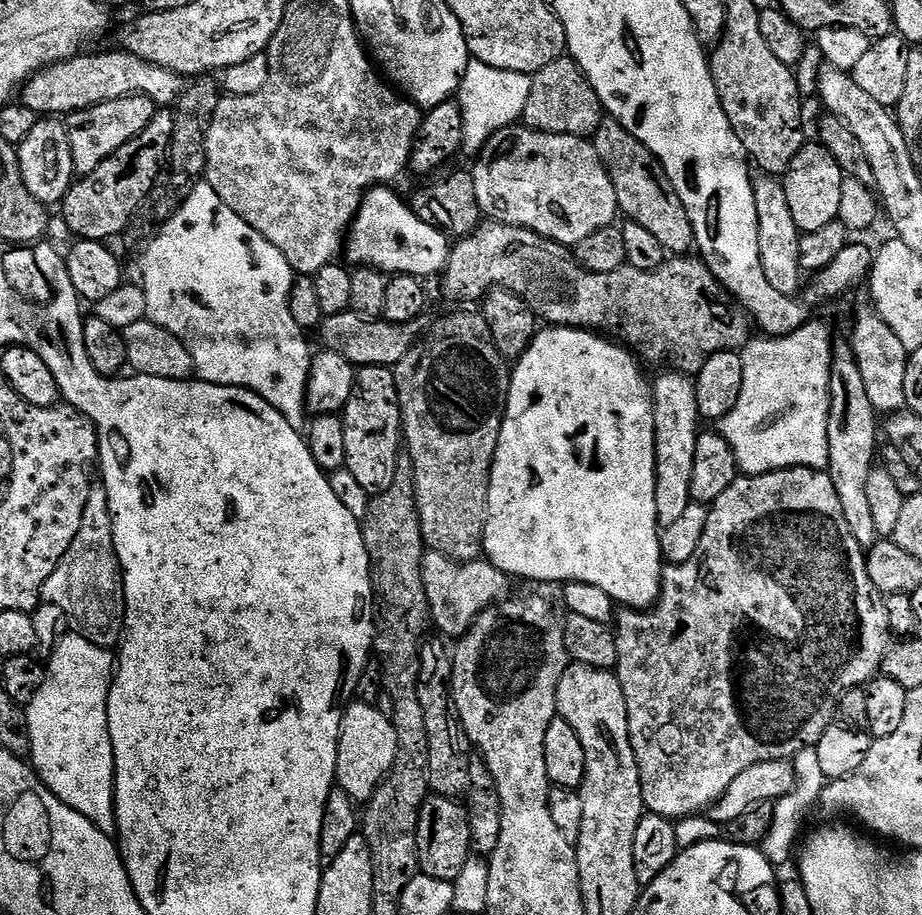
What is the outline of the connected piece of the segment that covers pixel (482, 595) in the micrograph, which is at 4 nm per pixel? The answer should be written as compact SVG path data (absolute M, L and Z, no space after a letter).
M428 550L424 553L424 585L430 620L448 636L463 637L464 633L472 627L472 623L480 617L481 612L487 611L488 608L513 595L512 584L514 584L513 577L495 568L487 559L461 562L450 560L441 552Z

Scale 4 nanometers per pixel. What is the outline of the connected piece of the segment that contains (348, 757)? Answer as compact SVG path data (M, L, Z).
M349 703L340 727L340 745L336 759L336 784L357 802L371 801L388 772L396 765L398 734L391 719L379 712L376 704Z

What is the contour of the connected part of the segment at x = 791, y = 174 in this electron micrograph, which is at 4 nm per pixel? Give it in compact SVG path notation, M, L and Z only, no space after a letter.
M819 142L805 143L804 148L790 162L790 170L782 177L786 190L786 199L790 202L790 211L794 214L794 222L800 227L801 233L822 230L822 226L830 226L830 222L838 219L842 206L842 182L845 180L844 172L839 168L838 162Z

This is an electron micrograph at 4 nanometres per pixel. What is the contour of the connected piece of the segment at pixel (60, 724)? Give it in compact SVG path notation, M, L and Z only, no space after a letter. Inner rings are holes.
M64 634L57 639L53 654L46 660L42 690L27 705L30 764L40 780L70 810L78 810L82 818L94 822L102 834L115 837L116 830L116 767L114 746L108 729L108 691L114 675L114 656L79 634Z

